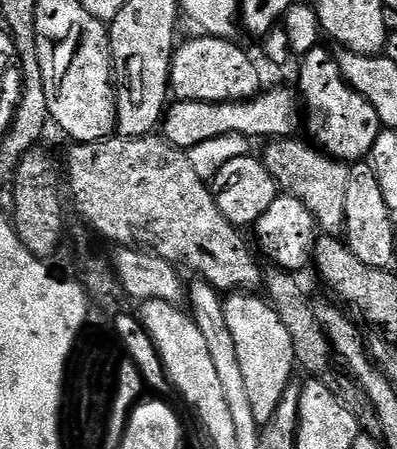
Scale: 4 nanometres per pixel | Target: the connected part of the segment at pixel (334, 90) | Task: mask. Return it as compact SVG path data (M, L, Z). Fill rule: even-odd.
M326 45L315 47L308 55L302 56L300 63L303 64L299 67L297 91L305 108L305 131L307 127L310 142L341 163L350 165L366 160L381 130L377 109L347 84L332 48Z

